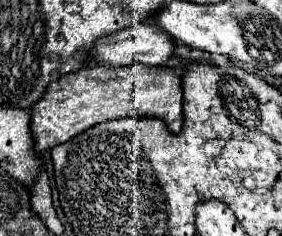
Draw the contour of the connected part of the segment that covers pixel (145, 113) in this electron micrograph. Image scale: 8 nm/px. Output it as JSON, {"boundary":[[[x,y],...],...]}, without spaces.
{"boundary":[[[130,65],[130,67],[82,67],[76,73],[66,73],[58,81],[52,81],[46,87],[46,93],[40,101],[36,101],[30,109],[30,127],[34,139],[34,151],[44,153],[60,143],[70,141],[78,133],[88,127],[120,117],[160,117],[168,121],[170,131],[178,133],[182,129],[182,85],[180,77],[164,67],[148,67],[148,65]]]}

